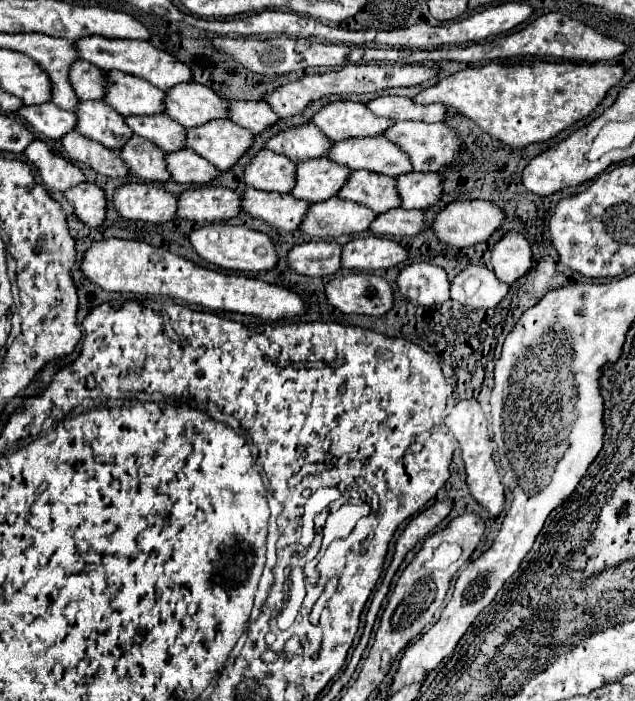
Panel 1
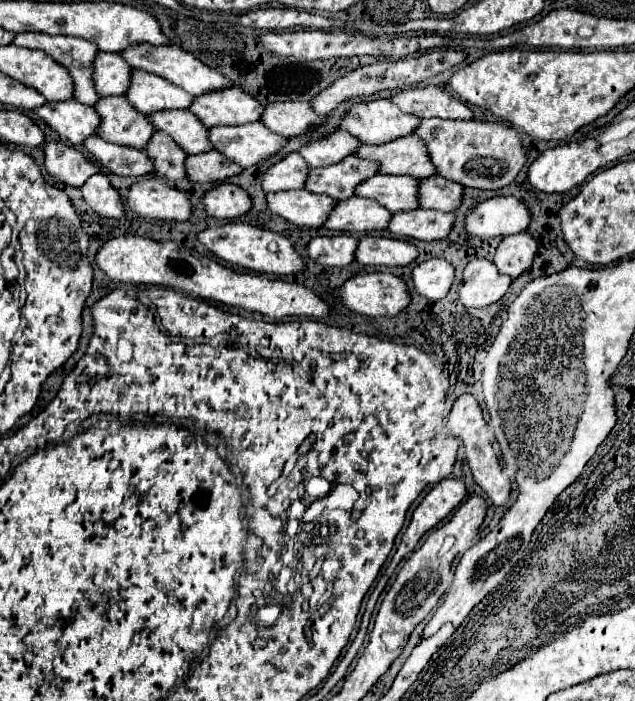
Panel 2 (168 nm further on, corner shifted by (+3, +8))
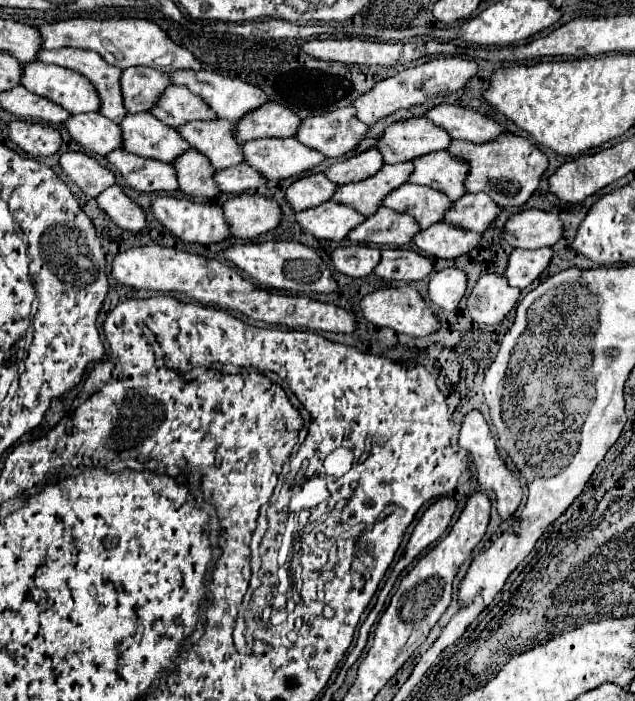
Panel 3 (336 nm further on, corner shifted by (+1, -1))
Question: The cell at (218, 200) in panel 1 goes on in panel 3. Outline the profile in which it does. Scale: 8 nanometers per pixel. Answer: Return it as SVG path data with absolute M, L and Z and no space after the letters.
M236 195L222 205L224 217L234 237L252 239L280 223L280 207L262 195Z

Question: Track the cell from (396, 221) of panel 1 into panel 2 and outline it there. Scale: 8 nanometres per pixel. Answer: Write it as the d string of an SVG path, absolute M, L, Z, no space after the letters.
M410 210L410 214L394 214L390 222L390 232L398 238L414 238L414 240L444 240L454 226L452 212L438 210Z

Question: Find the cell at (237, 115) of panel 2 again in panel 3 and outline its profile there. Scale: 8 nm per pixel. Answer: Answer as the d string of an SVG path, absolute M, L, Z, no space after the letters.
M270 101L238 119L234 123L234 135L238 135L240 143L260 137L294 137L298 125L300 119L290 109Z

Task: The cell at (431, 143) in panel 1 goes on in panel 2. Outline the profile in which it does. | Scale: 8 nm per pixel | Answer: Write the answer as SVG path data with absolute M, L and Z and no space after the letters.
M428 118L420 122L420 130L416 134L422 136L422 140L426 142L430 158L438 168L438 174L470 188L480 190L504 188L516 180L518 172L528 160L518 132L498 122L480 120L454 122Z

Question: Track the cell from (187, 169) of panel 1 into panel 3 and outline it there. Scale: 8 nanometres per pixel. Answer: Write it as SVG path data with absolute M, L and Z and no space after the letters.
M246 163L214 171L214 183L218 183L218 189L224 193L244 193L248 189L258 189L264 181L266 179Z

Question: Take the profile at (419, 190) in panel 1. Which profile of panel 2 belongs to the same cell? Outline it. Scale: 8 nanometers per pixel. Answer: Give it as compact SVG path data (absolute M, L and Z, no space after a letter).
M432 176L420 180L424 182L424 194L420 194L420 206L430 210L454 212L464 198L464 186L442 176Z

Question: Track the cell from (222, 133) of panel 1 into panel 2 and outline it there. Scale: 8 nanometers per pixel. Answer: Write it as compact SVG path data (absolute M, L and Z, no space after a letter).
M262 122L244 126L216 126L210 128L210 138L216 150L232 158L242 168L260 164L262 160L278 154L288 138L268 130Z

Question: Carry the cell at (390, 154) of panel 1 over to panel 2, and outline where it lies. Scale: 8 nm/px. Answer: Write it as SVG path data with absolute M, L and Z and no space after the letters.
M410 134L408 138L396 138L396 142L388 142L384 146L364 144L358 156L378 160L382 174L410 174L414 178L430 178L438 174L428 156L424 140L416 134Z

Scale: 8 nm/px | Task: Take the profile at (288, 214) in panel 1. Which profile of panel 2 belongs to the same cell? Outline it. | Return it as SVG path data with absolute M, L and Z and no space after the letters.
M288 190L284 194L268 194L268 206L274 214L292 224L320 228L336 206L336 200L326 194L312 194L308 190Z

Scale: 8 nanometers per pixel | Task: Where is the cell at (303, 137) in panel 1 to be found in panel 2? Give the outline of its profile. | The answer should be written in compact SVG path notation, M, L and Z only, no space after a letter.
M336 130L332 136L324 138L320 142L302 146L300 154L312 168L320 168L320 166L330 166L330 164L342 162L346 156L356 154L360 146L362 146L362 142L358 138L354 138L346 130Z

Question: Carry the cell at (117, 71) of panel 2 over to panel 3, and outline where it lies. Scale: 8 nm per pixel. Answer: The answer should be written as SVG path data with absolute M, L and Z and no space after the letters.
M128 67L122 71L122 99L128 113L148 111L170 85L164 71L150 67Z

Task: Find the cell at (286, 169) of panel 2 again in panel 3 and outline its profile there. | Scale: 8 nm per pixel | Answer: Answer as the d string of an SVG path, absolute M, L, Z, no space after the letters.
M312 173L296 179L292 185L286 187L286 203L294 211L304 211L308 207L316 207L328 201L334 193L336 185L324 173Z

